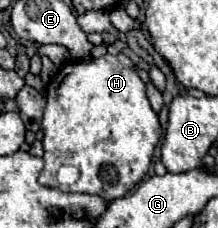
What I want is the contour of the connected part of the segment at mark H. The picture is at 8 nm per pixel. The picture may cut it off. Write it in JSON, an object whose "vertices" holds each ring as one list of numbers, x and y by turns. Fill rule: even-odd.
{"vertices":[[102,55,88,61,70,61,58,69,55,77,46,87,46,109,44,109,44,169,40,173,40,183,54,187,66,193,90,193,100,195,106,201,124,197,134,189,134,185,144,177,150,167,154,149,162,137,162,127,158,115,152,111,146,83,136,71,136,63,124,55],[62,165,74,165,80,171,80,177,74,185,64,187,58,183,58,171]]}

